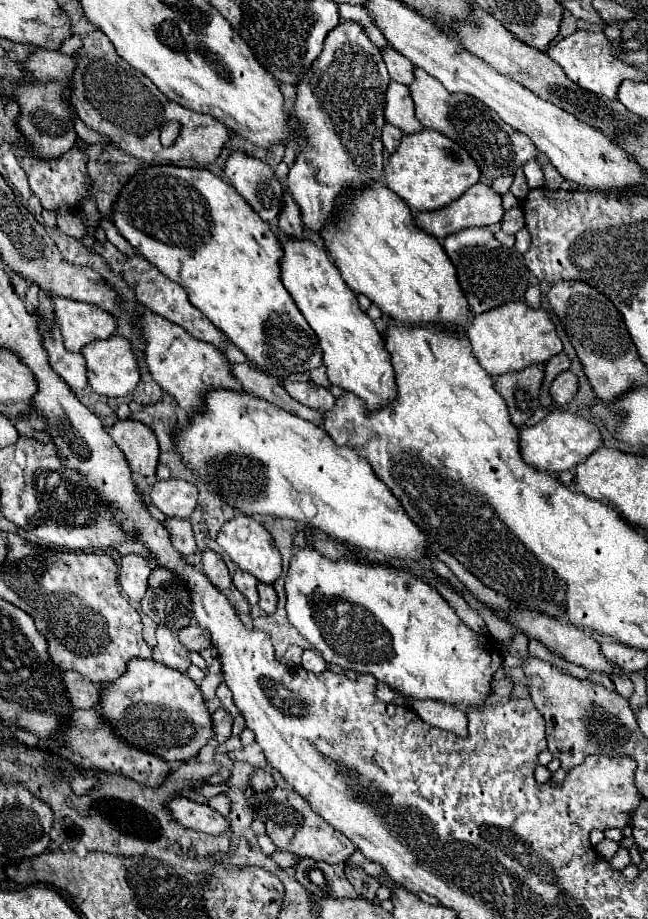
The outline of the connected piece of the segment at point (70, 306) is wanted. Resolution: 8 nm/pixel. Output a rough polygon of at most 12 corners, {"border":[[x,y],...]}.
{"border":[[54,297],[64,345],[80,351],[116,331],[96,305]]}

